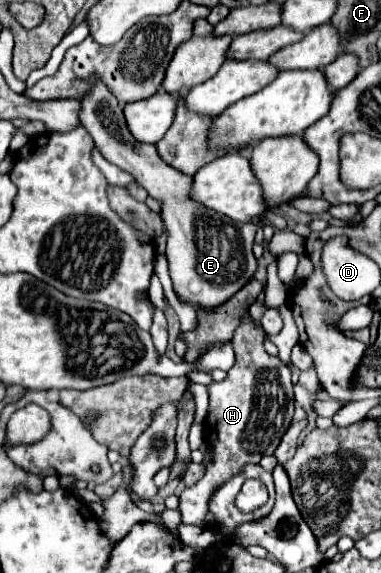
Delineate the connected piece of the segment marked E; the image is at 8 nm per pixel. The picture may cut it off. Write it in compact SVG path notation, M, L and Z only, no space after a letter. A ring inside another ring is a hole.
M98 82L92 92L82 98L80 104L80 122L90 132L102 156L120 170L128 172L142 188L146 188L152 198L158 198L158 202L162 202L160 216L168 234L166 258L170 264L174 292L180 302L202 308L216 308L226 302L256 274L258 262L252 254L256 226L252 222L234 222L224 214L202 206L200 202L192 202L190 176L166 164L154 144L140 144L134 140L126 126L122 106L102 82Z

